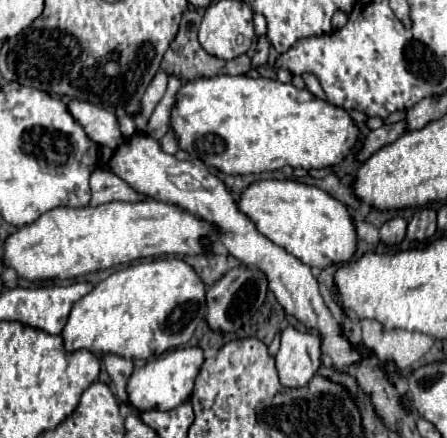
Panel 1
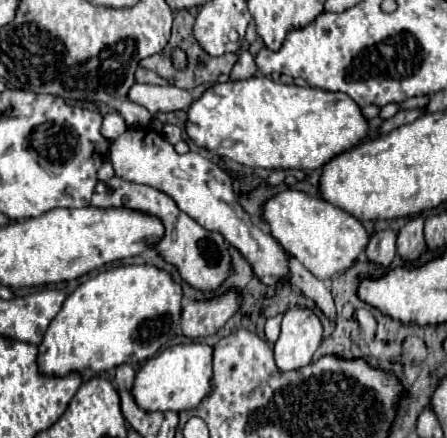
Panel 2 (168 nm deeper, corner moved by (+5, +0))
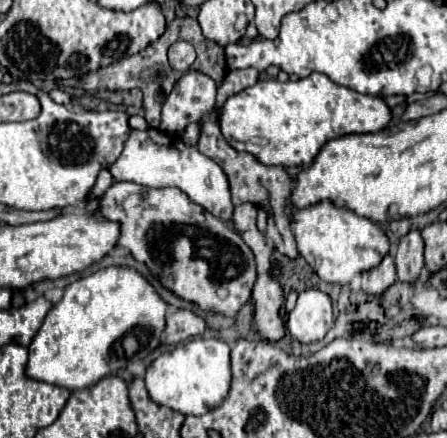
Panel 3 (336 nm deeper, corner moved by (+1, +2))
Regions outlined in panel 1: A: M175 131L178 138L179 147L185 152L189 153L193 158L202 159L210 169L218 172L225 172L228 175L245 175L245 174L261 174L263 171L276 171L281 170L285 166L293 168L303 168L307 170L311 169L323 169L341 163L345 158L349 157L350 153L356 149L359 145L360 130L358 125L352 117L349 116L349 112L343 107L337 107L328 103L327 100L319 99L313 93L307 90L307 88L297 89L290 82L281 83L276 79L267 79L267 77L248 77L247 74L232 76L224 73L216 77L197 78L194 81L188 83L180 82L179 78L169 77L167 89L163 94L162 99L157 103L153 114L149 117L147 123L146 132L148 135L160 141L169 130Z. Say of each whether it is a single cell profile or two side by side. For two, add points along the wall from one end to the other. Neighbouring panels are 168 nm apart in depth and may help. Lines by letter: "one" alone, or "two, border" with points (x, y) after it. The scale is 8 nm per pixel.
A: two, border (182, 83), (175, 94), (175, 101), (170, 108), (170, 128)

